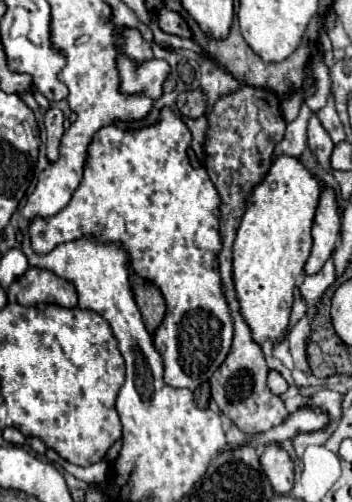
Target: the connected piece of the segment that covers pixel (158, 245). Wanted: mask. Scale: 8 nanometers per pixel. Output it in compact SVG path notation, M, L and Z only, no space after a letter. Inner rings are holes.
M165 106L161 112L159 112L159 122L157 124L149 124L149 126L139 126L139 128L133 128L133 130L121 130L117 128L115 124L111 126L103 126L91 140L89 144L89 150L87 150L87 164L85 164L85 172L83 172L83 180L81 184L77 186L77 190L73 192L73 198L71 202L55 216L51 218L37 218L31 222L29 226L29 236L31 236L31 246L37 254L49 254L57 244L63 244L63 242L71 242L71 240L79 240L79 238L97 238L99 242L103 244L113 244L117 242L123 252L131 258L132 271L153 282L155 286L161 290L163 298L165 298L165 304L167 304L167 314L163 318L163 322L157 326L155 334L153 334L153 344L155 344L155 350L159 350L161 358L163 358L163 368L165 368L165 382L173 388L189 388L189 390L195 390L199 388L203 382L207 382L211 378L211 374L221 366L221 362L227 358L227 352L231 348L231 340L233 340L233 318L229 314L229 306L227 306L227 300L223 296L223 290L221 290L221 278L219 278L219 264L217 264L217 252L221 250L221 236L219 236L219 194L213 186L213 182L209 180L205 167L199 167L197 169L191 168L189 164L189 158L187 158L187 148L191 144L191 132L189 128L185 126L185 122L169 108Z

